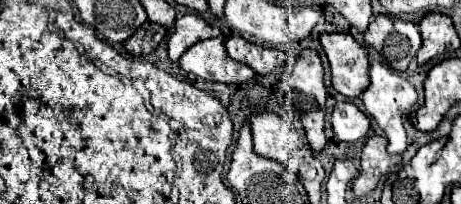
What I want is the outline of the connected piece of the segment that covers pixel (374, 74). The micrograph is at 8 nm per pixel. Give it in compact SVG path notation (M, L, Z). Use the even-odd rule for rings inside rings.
M373 61L371 69L369 69L369 87L363 91L361 101L365 105L365 111L379 123L379 127L385 131L385 137L389 139L389 153L403 153L407 147L405 141L405 127L403 127L403 119L407 113L417 109L417 91L413 87L411 81L407 81L405 77L401 77L397 71L387 69L387 65L383 65L381 61Z

